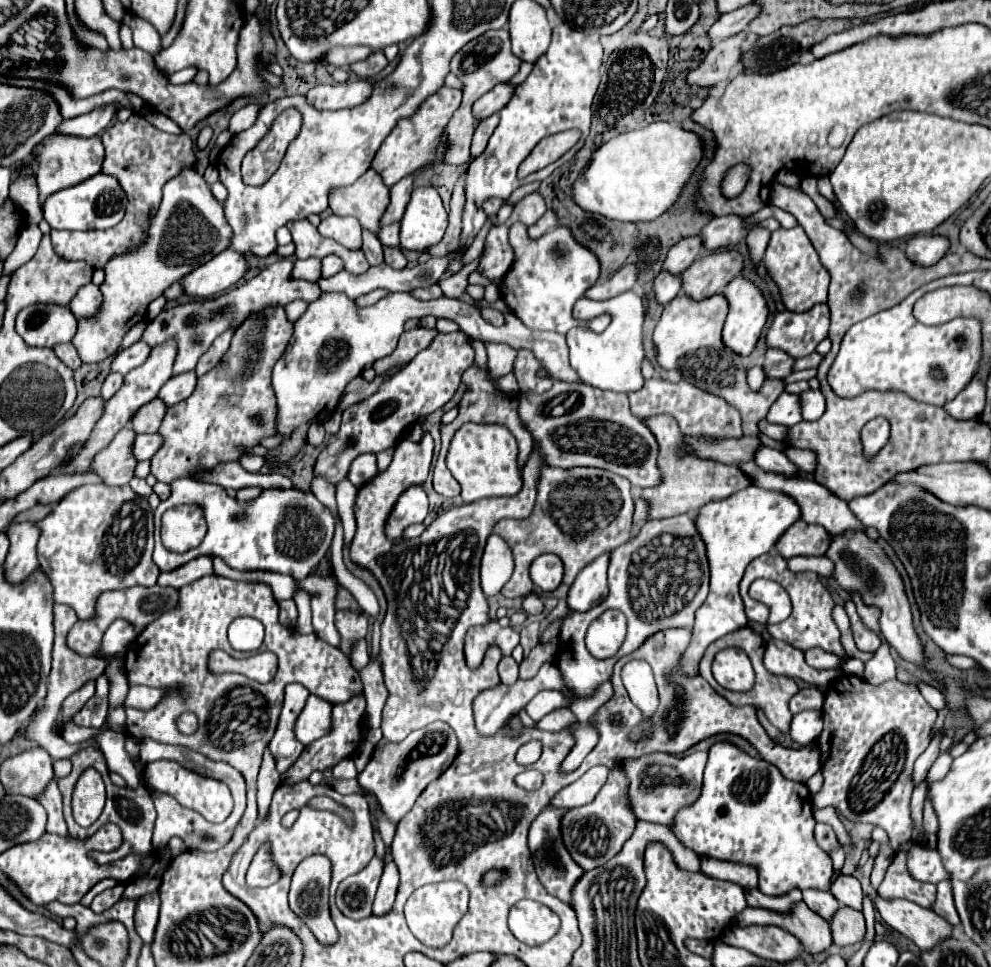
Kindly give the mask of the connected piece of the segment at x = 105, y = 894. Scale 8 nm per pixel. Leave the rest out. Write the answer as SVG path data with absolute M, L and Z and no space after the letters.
M118 883L116 887L106 889L106 891L102 891L102 893L98 893L98 895L94 897L94 901L92 901L92 905L90 905L90 907L92 907L96 913L102 913L102 911L110 909L110 907L112 907L120 897L122 897L124 889L126 889L126 883Z

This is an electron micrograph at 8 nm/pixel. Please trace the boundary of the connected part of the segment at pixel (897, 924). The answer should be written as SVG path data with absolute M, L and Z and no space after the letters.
M876 897L876 909L892 929L914 941L920 951L932 951L934 945L946 941L946 937L954 937L954 925L932 909L918 907L916 903L902 899L884 901Z

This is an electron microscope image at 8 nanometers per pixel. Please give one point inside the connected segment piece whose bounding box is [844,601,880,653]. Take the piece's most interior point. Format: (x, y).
(865, 640)

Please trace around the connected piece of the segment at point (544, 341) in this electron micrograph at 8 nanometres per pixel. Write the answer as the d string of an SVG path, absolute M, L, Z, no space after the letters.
M322 293L316 301L308 303L306 313L294 323L294 335L292 335L292 339L290 339L284 355L276 361L276 365L272 369L272 387L274 387L274 393L276 393L276 399L278 399L278 433L282 433L286 439L284 439L284 445L280 449L272 449L268 453L266 461L288 461L290 457L294 457L298 453L298 449L306 443L306 431L308 431L310 423L312 421L322 423L322 421L326 421L334 413L338 397L342 395L346 383L350 379L354 379L356 375L360 375L364 371L364 367L372 365L380 357L390 355L396 349L398 337L402 335L404 323L408 319L414 319L414 317L420 319L420 317L426 317L426 315L434 315L436 319L450 319L450 321L458 323L460 329L466 335L470 335L472 339L480 339L484 343L486 341L508 343L514 349L528 347L528 349L534 351L534 355L542 363L542 367L552 373L552 377L562 379L562 381L578 381L576 371L570 367L566 337L550 331L540 332L524 329L524 325L518 323L518 319L516 319L514 313L504 313L506 323L502 327L496 327L496 325L486 323L480 317L478 309L472 307L470 303L464 303L464 301L458 301L458 299L448 299L448 297L420 301L420 299L414 299L410 293L388 293L384 299L380 299L372 307L356 307L354 301L348 299L342 293Z

